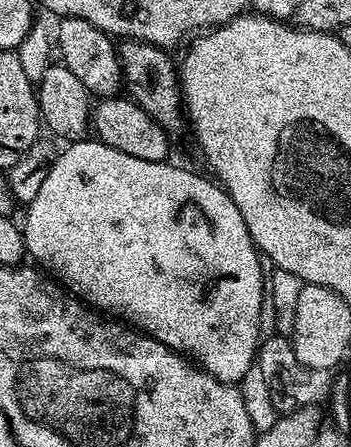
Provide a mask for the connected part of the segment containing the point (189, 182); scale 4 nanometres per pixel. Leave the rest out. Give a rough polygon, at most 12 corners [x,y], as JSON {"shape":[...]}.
{"shape":[[58,152],[26,254],[244,382],[263,257],[216,180]]}

